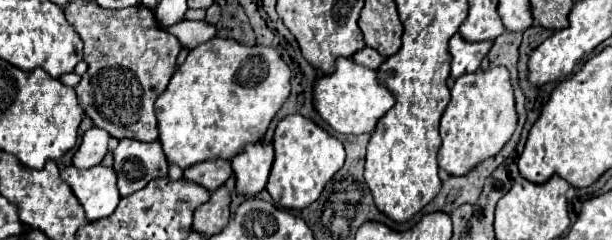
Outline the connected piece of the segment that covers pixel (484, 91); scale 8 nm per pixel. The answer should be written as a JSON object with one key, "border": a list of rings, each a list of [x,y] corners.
{"border":[[[505,66],[487,72],[477,70],[455,80],[451,88],[451,102],[441,116],[441,148],[439,168],[451,176],[469,174],[479,162],[493,158],[513,136],[517,128],[515,94],[509,70]]]}

